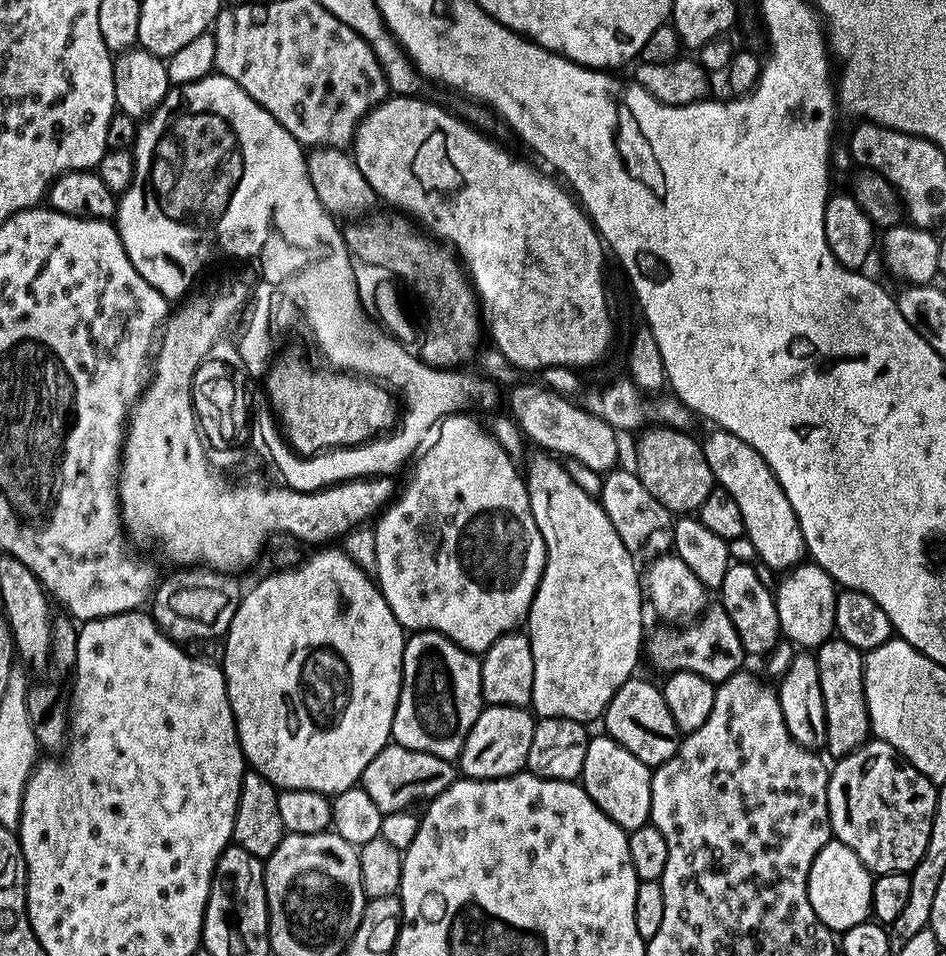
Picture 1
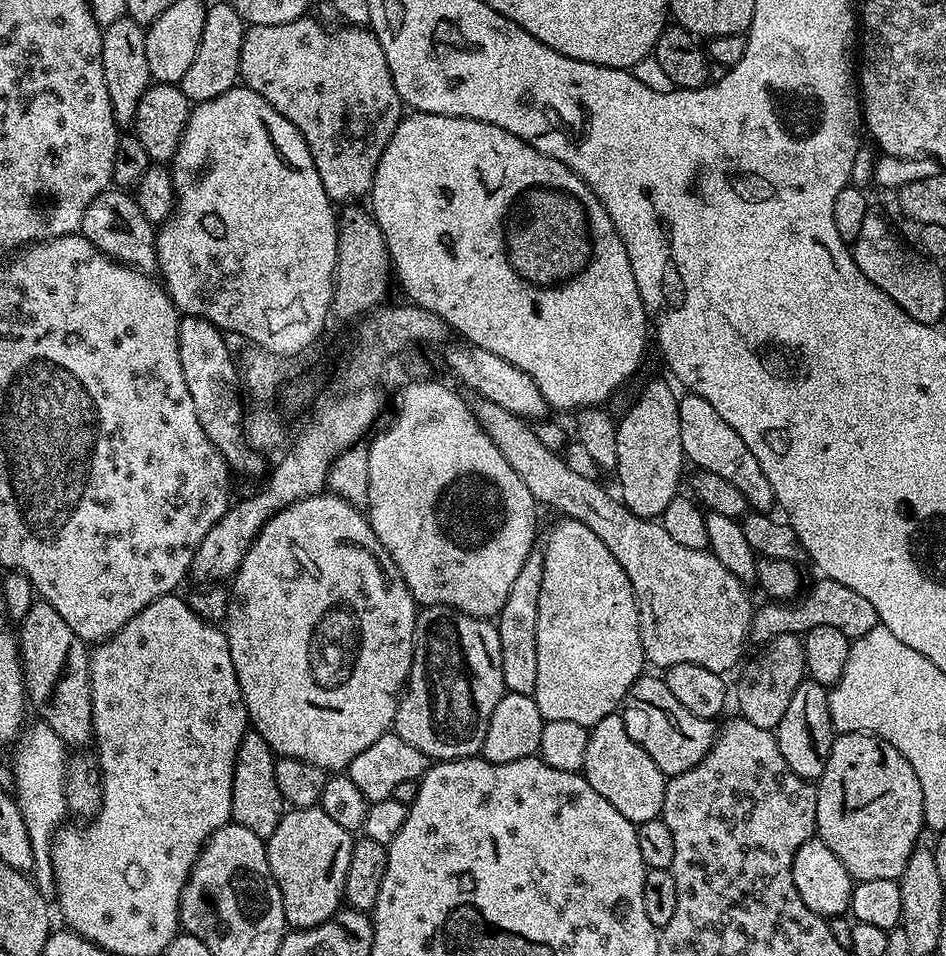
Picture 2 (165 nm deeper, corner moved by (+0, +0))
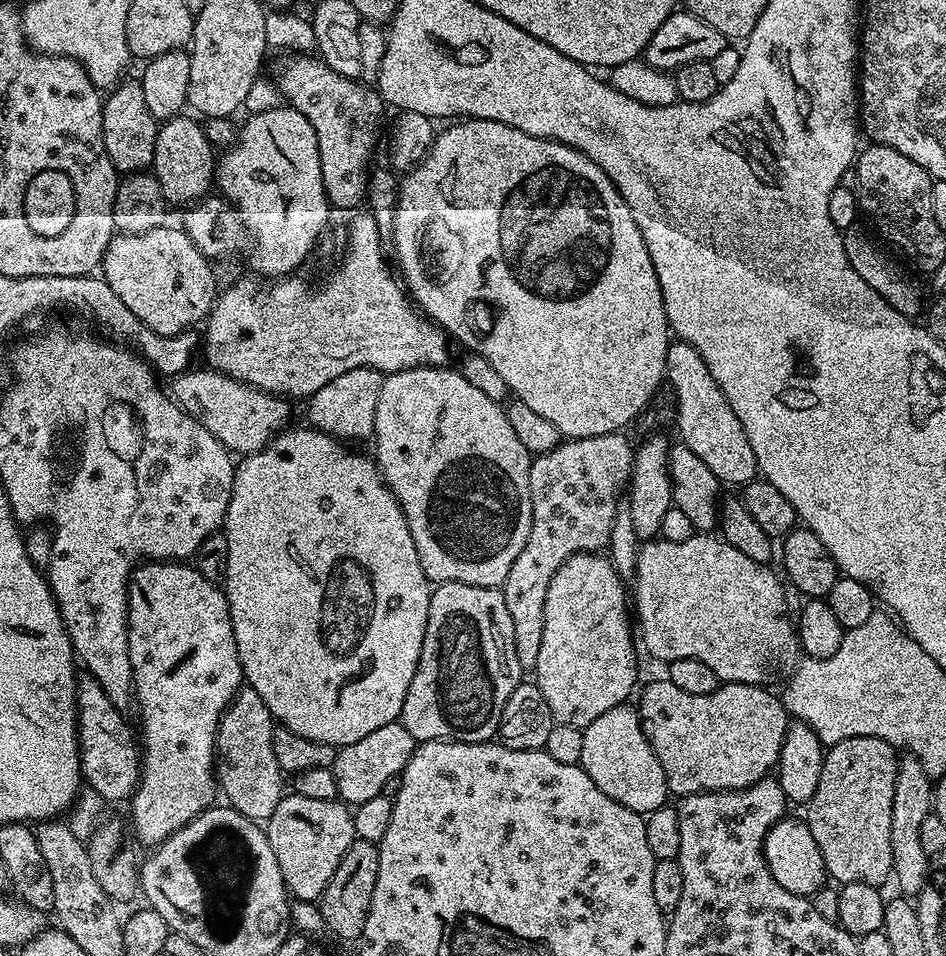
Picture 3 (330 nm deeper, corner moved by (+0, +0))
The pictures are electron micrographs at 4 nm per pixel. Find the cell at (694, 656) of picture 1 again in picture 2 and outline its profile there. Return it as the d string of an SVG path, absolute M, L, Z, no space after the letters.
M823 578L817 579L817 581L817 584L809 592L807 589L803 595L795 600L764 602L761 608L759 605L752 614L752 625L748 631L749 641L753 645L756 643L756 646L763 646L768 644L774 636L792 633L803 634L819 624L822 626L834 626L838 630L842 630L842 634L846 634L848 639L853 641L862 638L866 634L870 634L870 630L874 630L876 625L880 623L873 604L867 598L862 598L862 594L857 594L855 590L849 590L847 586L842 586L842 582L834 582L833 580Z

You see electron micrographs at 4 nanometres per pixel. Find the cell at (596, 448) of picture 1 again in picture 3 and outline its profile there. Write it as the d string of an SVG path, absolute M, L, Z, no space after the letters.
M360 210L353 216L356 217L348 224L344 257L317 292L300 280L292 280L296 278L280 278L275 282L251 278L238 280L217 295L206 317L208 329L202 332L202 356L208 359L207 367L225 372L243 384L253 384L273 396L307 398L322 390L326 382L334 382L334 378L355 368L377 368L387 374L411 368L442 368L449 363L448 333L417 311L397 275L388 269L384 242L371 212Z

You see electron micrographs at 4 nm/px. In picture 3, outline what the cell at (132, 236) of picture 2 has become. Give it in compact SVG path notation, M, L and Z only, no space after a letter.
M165 226L146 230L142 234L126 234L125 232L113 235L112 240L104 251L102 265L102 279L122 298L126 310L134 314L154 334L173 336L179 332L186 332L197 327L196 323L203 321L212 306L216 302L218 287L216 288L216 276L212 273L209 257L203 256L190 242L190 238L184 233L183 227Z

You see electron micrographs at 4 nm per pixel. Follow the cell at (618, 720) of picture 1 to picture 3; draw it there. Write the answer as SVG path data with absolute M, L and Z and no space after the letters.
M667 678L652 680L644 689L641 687L638 711L644 737L650 742L662 770L666 774L669 793L683 798L699 792L725 792L727 788L748 788L765 779L768 772L780 762L780 751L786 738L790 717L784 708L784 701L767 687L759 684L721 683L710 694L686 694L678 690Z

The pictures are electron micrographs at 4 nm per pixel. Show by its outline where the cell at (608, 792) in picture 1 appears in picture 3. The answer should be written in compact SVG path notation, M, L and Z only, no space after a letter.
M625 702L614 706L614 710L606 710L602 718L594 718L594 722L583 729L579 765L606 798L614 798L614 802L626 806L626 810L647 814L665 807L670 793L662 762L658 762L658 754L654 754L650 742L644 737L639 711L630 705Z

